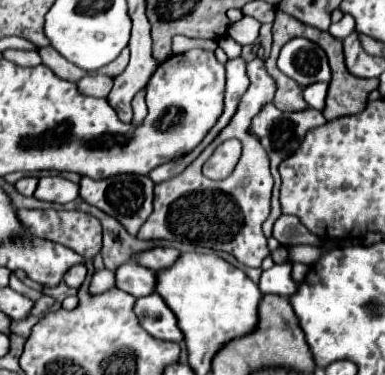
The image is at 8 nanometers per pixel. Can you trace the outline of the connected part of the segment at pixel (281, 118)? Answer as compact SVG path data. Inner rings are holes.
M267 104L267 106L259 112L259 116L253 118L253 122L251 122L249 132L251 132L255 138L259 138L259 142L261 142L263 148L267 150L267 156L269 156L269 160L271 160L271 174L273 174L273 178L275 178L273 198L271 198L271 214L269 214L269 218L267 218L265 224L263 224L263 232L265 232L267 238L271 238L271 228L273 228L275 220L281 216L281 204L279 204L281 178L279 178L277 168L279 168L279 164L281 164L285 158L289 158L289 156L297 150L297 146L301 146L305 134L307 134L311 128L317 128L317 126L323 126L323 124L327 124L327 120L323 118L323 114L321 114L319 110L309 108L309 110L303 110L303 112L281 112L281 110L277 110L273 104Z

